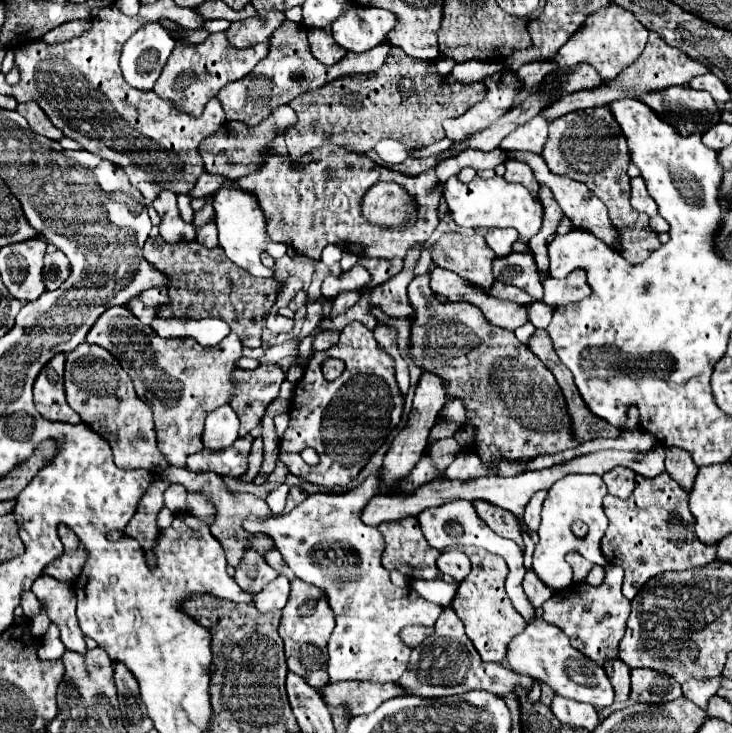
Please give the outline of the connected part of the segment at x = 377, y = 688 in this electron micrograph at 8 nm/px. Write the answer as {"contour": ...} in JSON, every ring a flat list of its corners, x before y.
{"contour":[[341,681,329,683,319,689,327,705,345,705,353,715,363,715,375,711,383,701,405,695,399,683,359,683,359,681]]}

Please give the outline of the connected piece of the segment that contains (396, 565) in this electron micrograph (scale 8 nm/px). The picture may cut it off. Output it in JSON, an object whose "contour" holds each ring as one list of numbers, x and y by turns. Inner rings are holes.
{"contour":[[405,517,401,521,393,521,393,523,381,523,379,525,381,535,385,537,385,549,381,553,381,563,385,569,393,571,401,571,407,577,413,579,437,579,441,575,441,571,435,565,435,559,439,557,439,551,429,547,429,543,425,541,419,521,415,517]]}

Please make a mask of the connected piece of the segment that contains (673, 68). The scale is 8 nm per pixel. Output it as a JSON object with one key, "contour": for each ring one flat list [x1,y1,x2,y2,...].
{"contour":[[653,31,649,33,649,41,643,49,643,53,637,57,637,61,633,65,629,65,615,81,609,81,609,85,605,87,597,87,593,91,577,91,577,93,565,93,559,101,555,101,551,107,543,109,539,115,543,119,557,119,561,115,567,115,571,111,583,111,583,109,589,109,589,107,599,107,599,105,605,105,613,99,621,99,621,97,639,97,639,95,645,95,645,93,651,93,651,91,661,91,661,89,667,89,671,85,687,85,695,75,703,75,707,73,709,69,693,59,689,59,685,53,681,53,679,49,675,47,669,47,659,35,655,35]]}

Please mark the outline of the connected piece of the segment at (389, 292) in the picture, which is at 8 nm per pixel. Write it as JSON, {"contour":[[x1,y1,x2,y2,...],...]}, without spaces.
{"contour":[[419,243,419,247,411,247,407,253,407,259,403,261,403,269,399,275,391,277,387,283,375,287,369,295,369,305,381,309,389,317,411,317,413,309,409,305,407,288,415,279,415,265,419,261,419,255,423,251,425,243]]}

